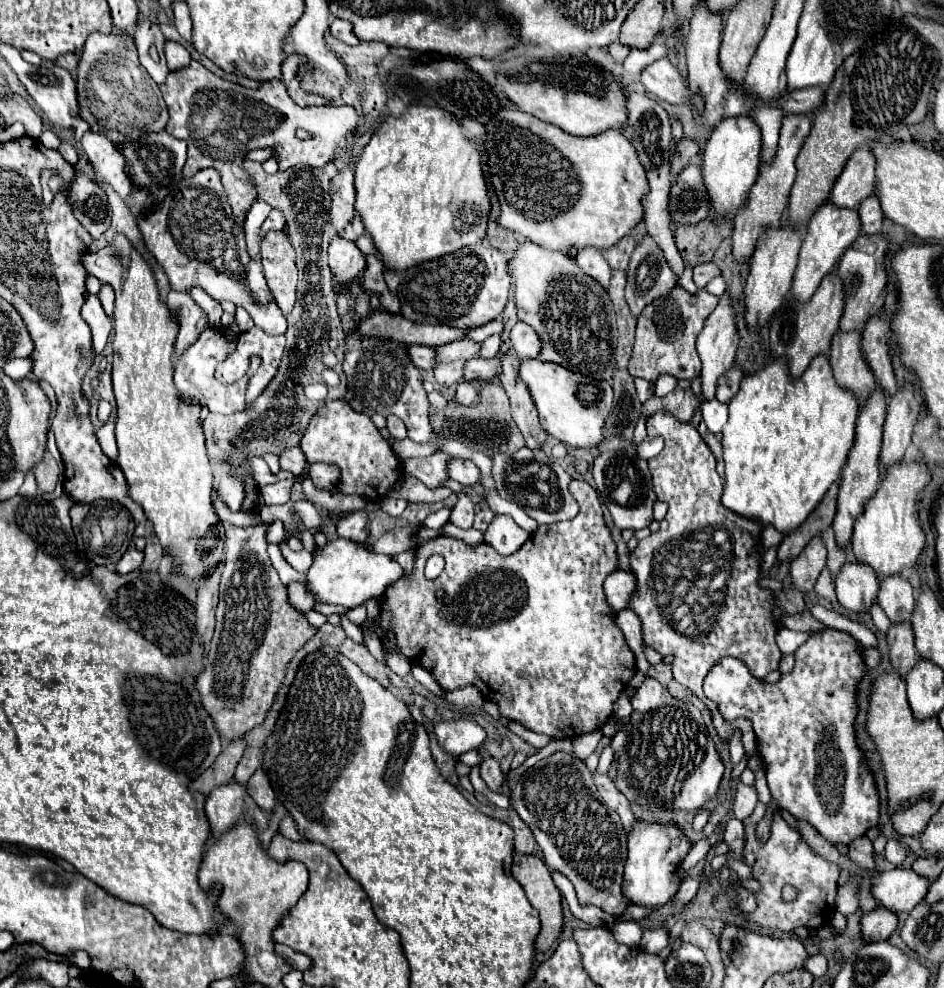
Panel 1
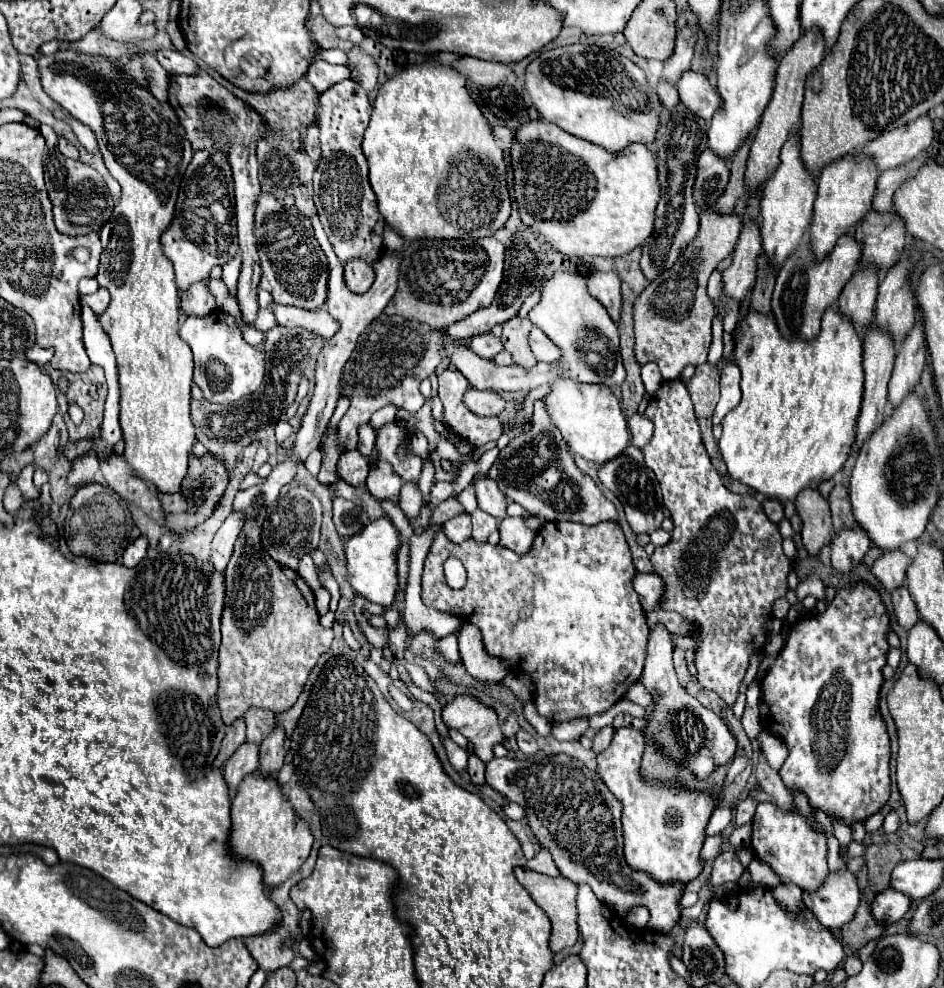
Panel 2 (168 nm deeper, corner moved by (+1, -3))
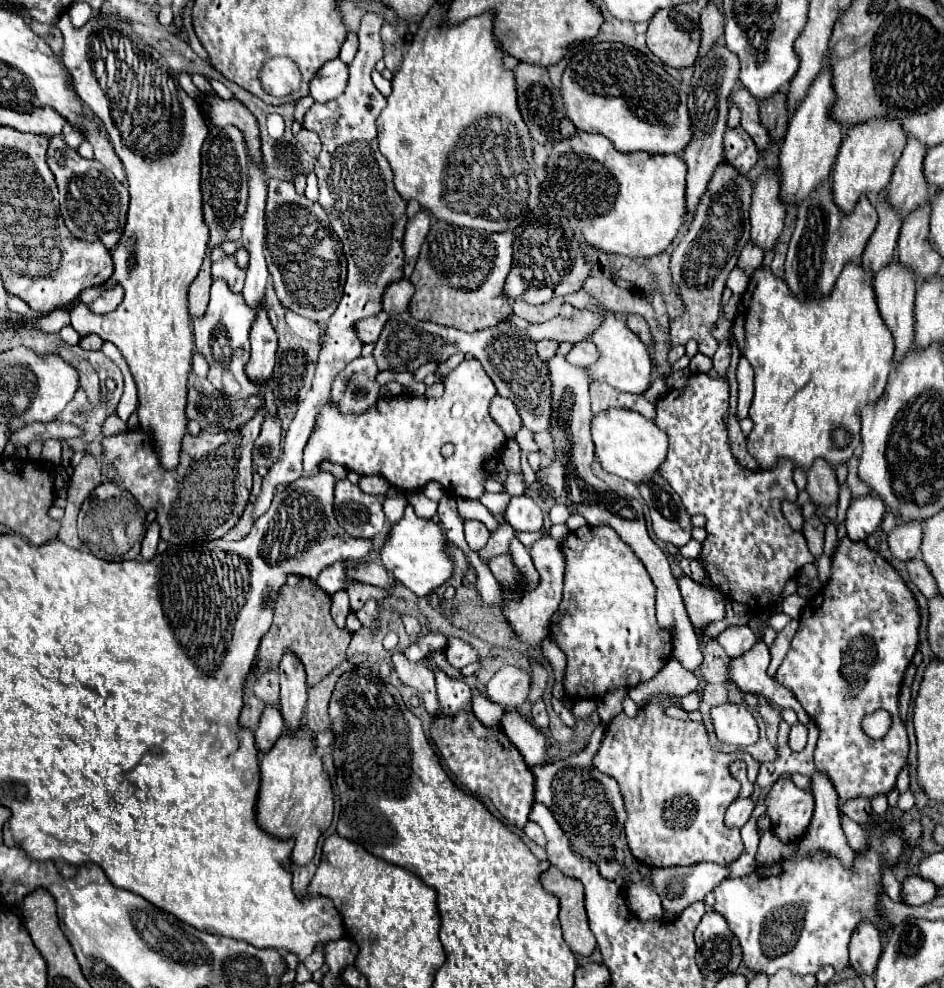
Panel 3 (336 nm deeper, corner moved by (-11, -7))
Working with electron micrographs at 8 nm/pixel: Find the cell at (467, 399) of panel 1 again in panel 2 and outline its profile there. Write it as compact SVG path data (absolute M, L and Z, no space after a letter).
M470 388L464 394L464 404L480 416L498 416L504 410L504 400L496 392L480 392Z

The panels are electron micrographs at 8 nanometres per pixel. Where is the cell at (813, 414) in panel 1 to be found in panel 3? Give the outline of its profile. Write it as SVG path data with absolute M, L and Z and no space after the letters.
M848 262L844 266L844 270L840 272L840 276L828 296L804 302L804 300L796 298L788 290L788 284L782 278L776 278L768 266L760 266L752 274L752 280L748 284L748 294L744 292L740 298L738 312L732 322L732 332L734 332L734 338L738 342L742 356L748 358L748 362L754 368L756 392L754 392L754 400L752 400L752 408L750 408L750 418L754 420L754 430L748 436L748 452L752 456L756 456L756 460L760 462L760 468L772 468L778 458L788 458L794 462L794 466L802 466L804 470L808 470L816 458L826 458L836 468L842 462L848 462L850 456L858 450L858 446L860 446L860 414L872 398L876 398L884 392L886 378L892 370L892 354L894 354L892 334L888 334L888 326L884 326L884 320L880 318L880 310L876 306L876 294L872 294L872 280L874 280L874 274L868 274L868 270L864 270L860 266L860 262Z

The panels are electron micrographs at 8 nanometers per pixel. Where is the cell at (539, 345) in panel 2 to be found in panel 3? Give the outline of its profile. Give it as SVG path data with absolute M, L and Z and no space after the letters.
M590 340L586 342L578 342L574 344L574 348L570 350L570 354L566 354L568 362L576 364L576 366L590 366L592 362L596 362L598 358L598 350L596 350L596 344L592 344Z

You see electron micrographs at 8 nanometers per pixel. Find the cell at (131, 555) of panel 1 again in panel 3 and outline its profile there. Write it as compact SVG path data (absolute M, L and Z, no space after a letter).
M152 522L146 530L146 536L142 540L142 558L144 560L152 560L156 554L156 544L160 540L160 526L156 522Z

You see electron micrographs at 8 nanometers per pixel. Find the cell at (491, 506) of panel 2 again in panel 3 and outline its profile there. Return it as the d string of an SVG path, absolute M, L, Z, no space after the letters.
M514 496L504 510L504 520L516 532L536 532L542 528L542 510L530 496Z

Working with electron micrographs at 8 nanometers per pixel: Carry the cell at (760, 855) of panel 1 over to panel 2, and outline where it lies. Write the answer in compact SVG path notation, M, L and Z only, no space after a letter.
M760 802L756 806L756 814L752 820L752 842L750 844L752 844L752 854L756 854L756 858L766 862L778 874L780 882L786 886L794 884L802 892L814 894L824 884L824 878L828 876L828 838L812 832L800 814L780 812L772 802Z

